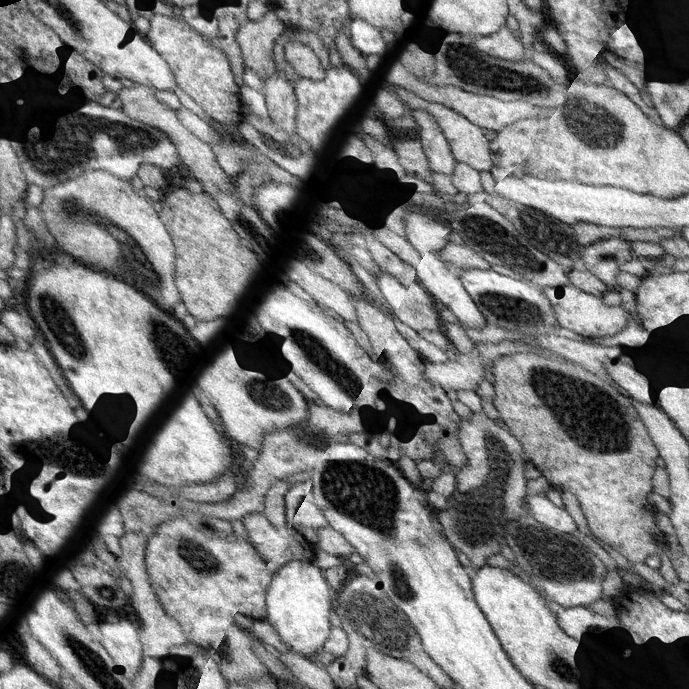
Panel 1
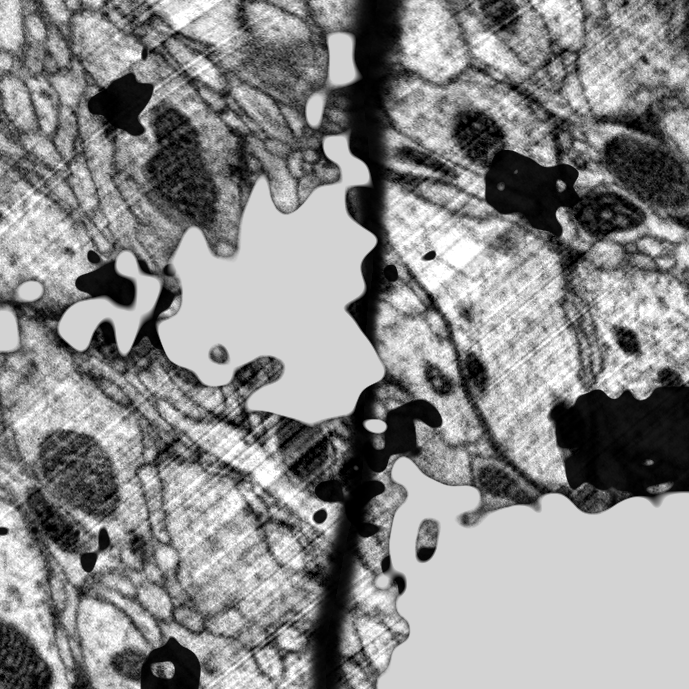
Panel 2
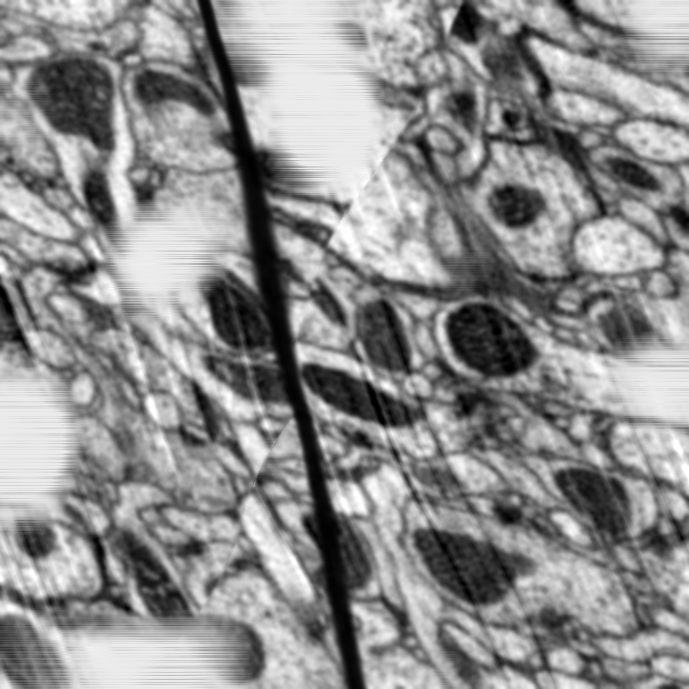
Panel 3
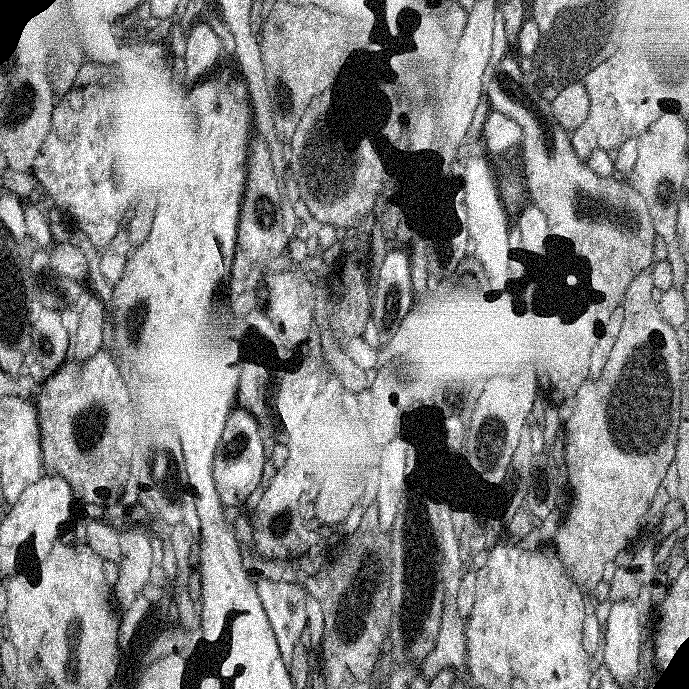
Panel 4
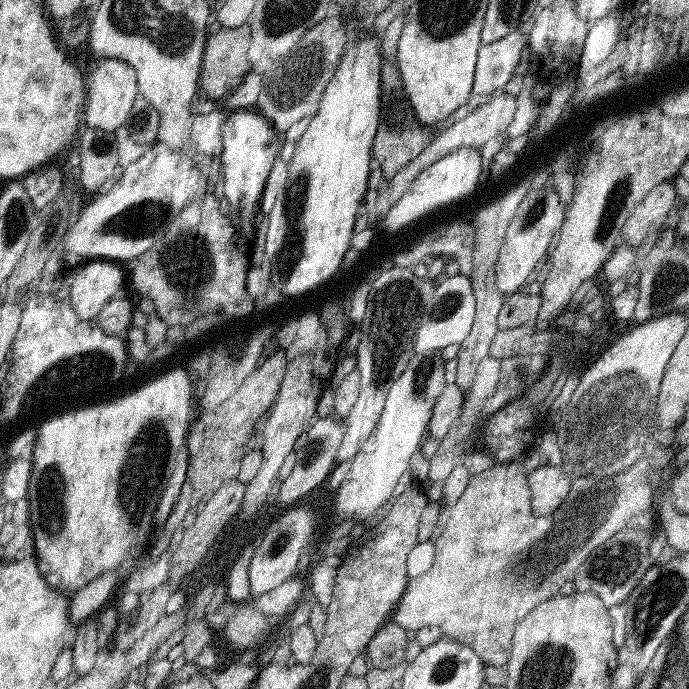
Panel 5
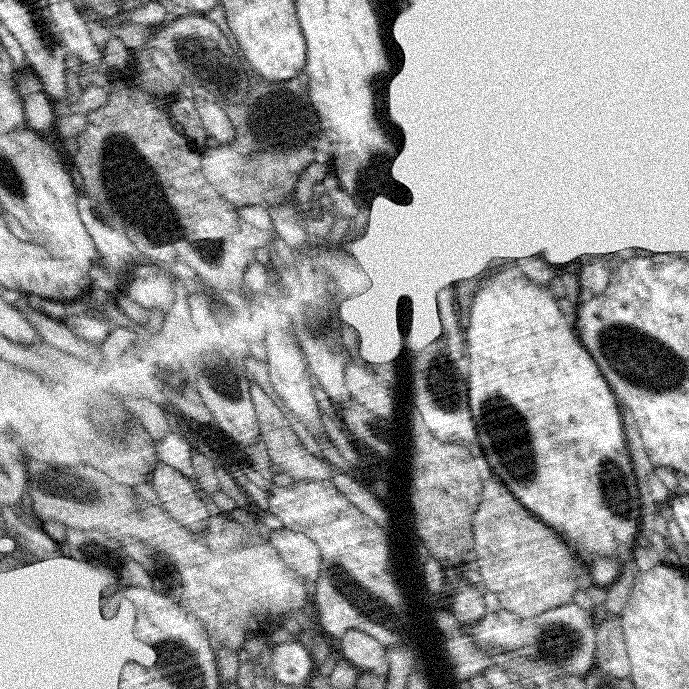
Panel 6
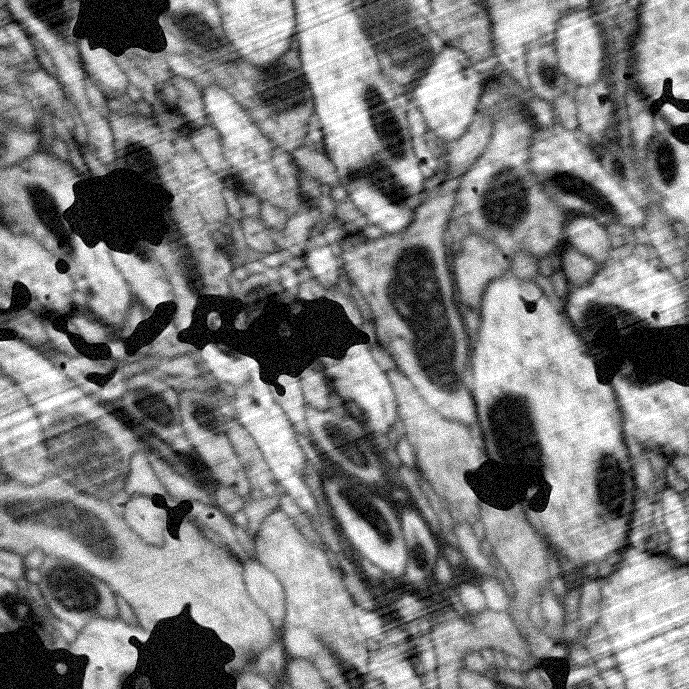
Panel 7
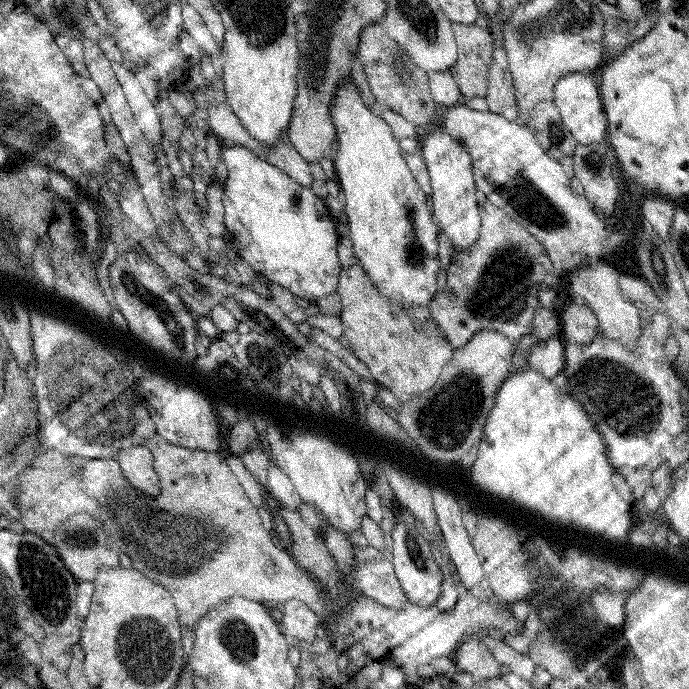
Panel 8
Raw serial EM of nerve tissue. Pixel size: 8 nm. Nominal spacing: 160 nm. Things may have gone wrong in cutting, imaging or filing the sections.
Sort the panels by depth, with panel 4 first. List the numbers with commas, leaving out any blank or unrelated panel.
4, 2, 3, 1, 6, 7, 5, 8

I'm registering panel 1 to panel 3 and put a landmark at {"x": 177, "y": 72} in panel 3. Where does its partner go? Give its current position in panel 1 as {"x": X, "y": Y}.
{"x": 58, "y": 250}

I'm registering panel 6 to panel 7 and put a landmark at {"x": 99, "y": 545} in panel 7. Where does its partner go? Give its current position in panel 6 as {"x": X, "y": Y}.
{"x": 129, "y": 516}

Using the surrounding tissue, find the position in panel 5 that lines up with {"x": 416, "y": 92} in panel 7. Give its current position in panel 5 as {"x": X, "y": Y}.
{"x": 274, "y": 133}

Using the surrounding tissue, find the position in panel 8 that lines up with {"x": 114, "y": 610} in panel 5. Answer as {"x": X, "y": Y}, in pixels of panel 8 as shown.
{"x": 569, "y": 604}

